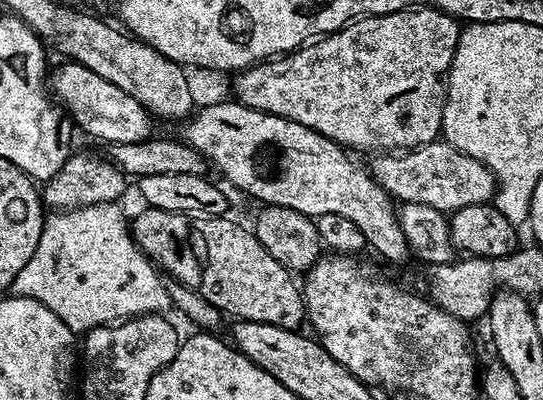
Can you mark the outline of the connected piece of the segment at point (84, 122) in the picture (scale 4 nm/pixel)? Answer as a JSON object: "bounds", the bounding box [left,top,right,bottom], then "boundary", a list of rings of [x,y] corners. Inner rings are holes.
{"bounds":[49,62,153,145],"boundary":[[[63,62],[56,72],[54,69],[49,76],[49,88],[54,99],[73,121],[74,127],[78,131],[80,128],[85,135],[92,136],[95,140],[104,140],[104,145],[152,139],[153,117],[145,110],[145,106],[141,106],[137,98],[125,94],[125,90],[113,86],[113,82],[105,82],[105,78],[100,78],[98,74],[93,74],[93,70],[77,62]]]}

